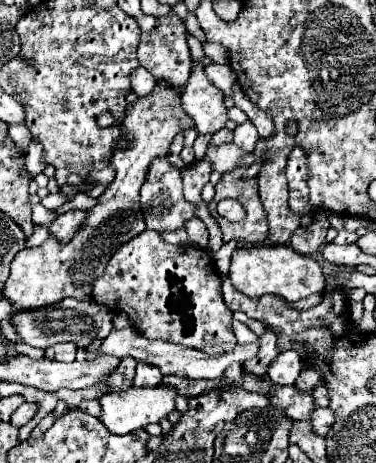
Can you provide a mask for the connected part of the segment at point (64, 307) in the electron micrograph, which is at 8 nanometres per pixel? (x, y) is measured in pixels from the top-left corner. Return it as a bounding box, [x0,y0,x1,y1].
[13,298,111,350]

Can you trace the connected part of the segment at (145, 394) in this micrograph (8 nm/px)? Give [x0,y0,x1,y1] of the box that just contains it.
[99,386,175,434]

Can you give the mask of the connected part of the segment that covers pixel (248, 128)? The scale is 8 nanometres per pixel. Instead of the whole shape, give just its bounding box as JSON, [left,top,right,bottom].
[233,120,259,154]

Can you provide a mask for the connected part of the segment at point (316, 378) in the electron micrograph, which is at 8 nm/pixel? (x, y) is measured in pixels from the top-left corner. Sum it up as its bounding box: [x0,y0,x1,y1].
[295,368,321,392]

